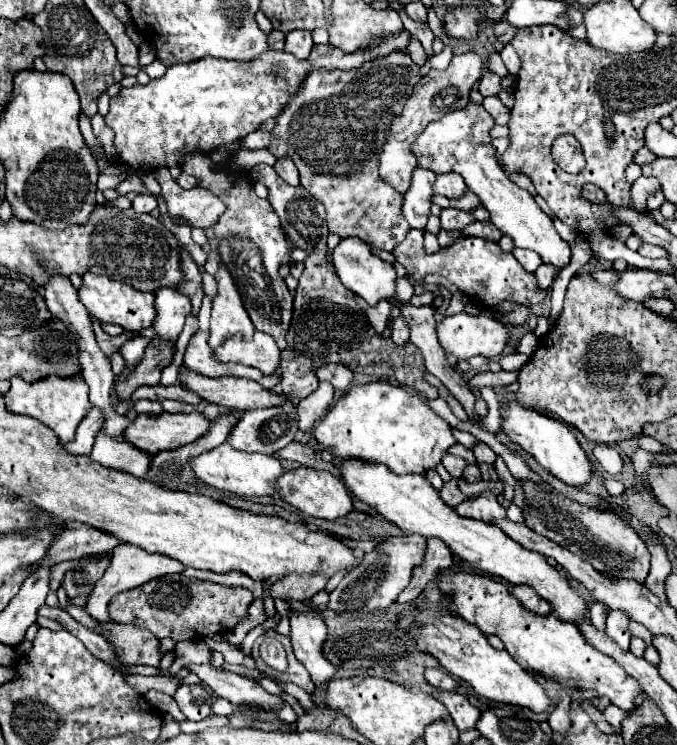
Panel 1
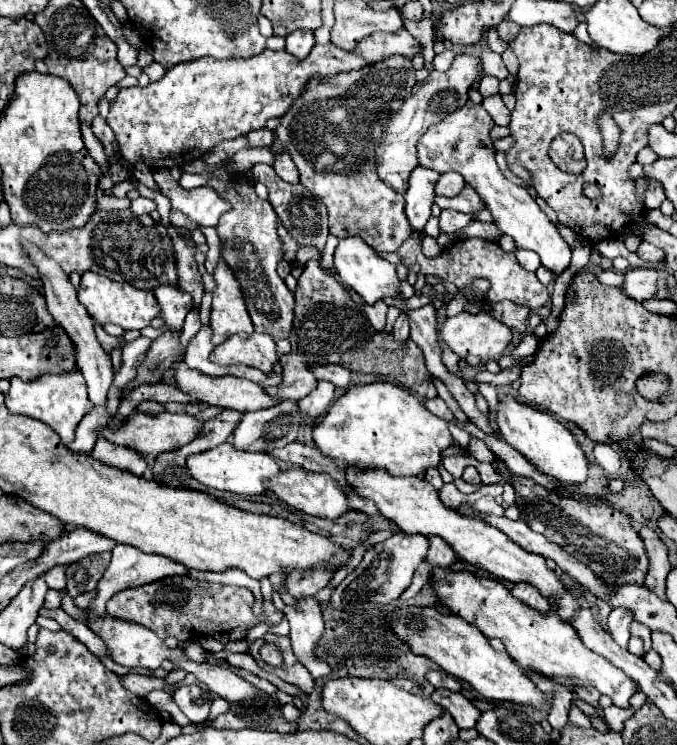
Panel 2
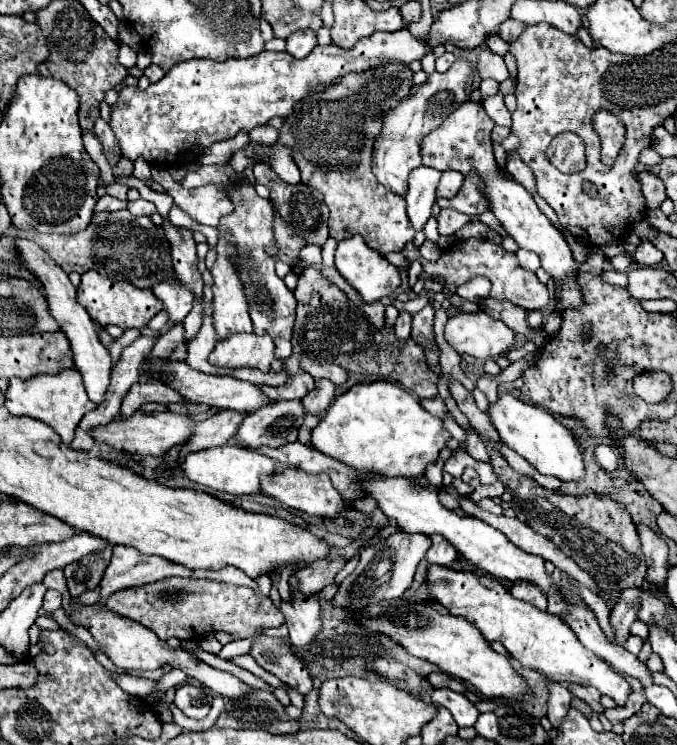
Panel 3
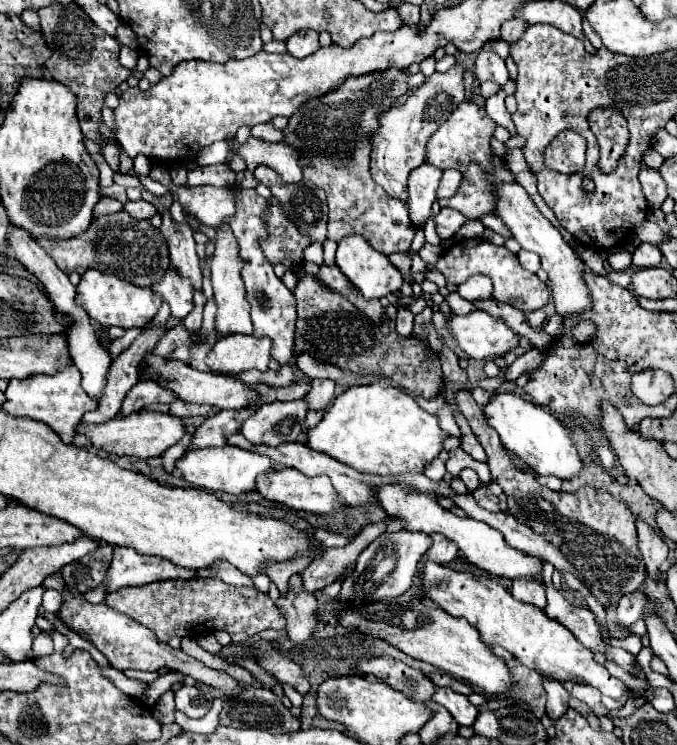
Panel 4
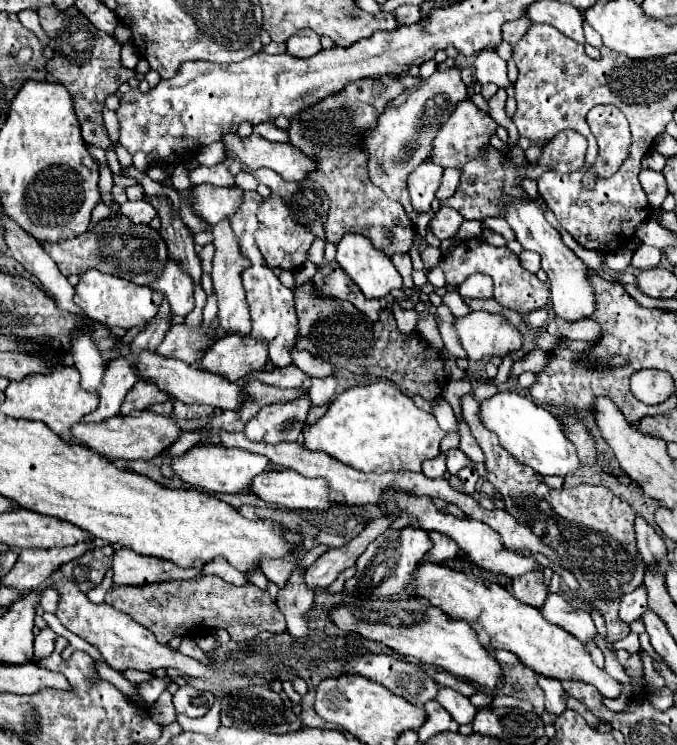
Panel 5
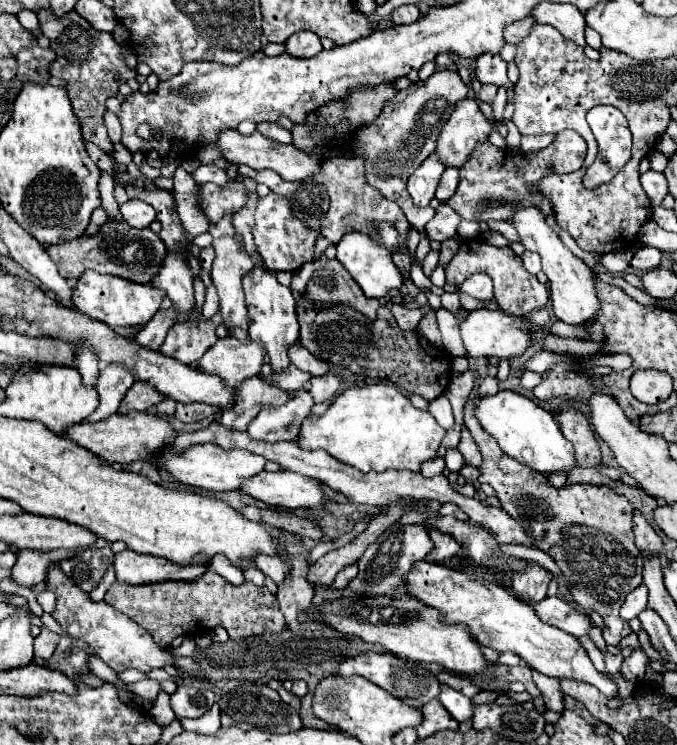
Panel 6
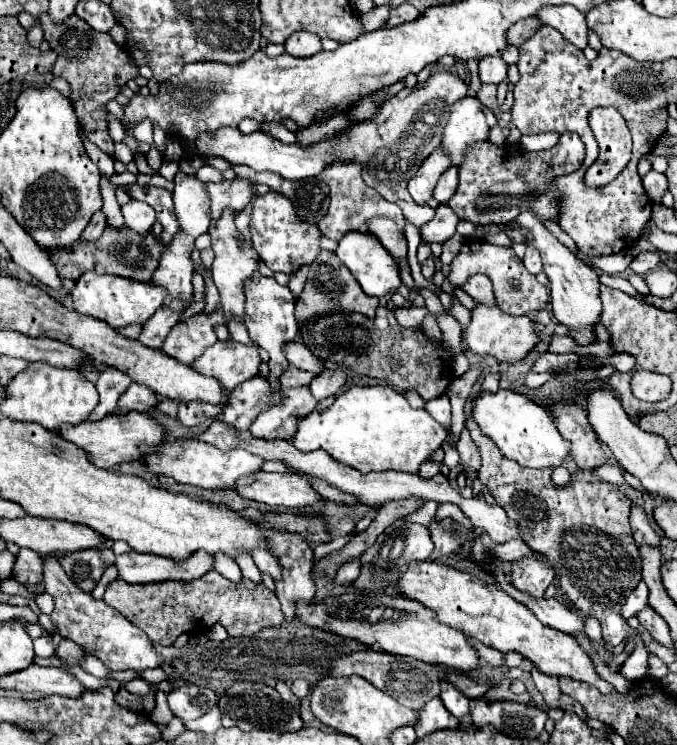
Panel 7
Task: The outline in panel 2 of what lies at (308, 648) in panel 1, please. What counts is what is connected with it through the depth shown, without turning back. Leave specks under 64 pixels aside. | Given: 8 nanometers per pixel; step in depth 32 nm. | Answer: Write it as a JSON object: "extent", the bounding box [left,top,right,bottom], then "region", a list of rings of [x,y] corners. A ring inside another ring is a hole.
{"extent":[284,598,332,680],"region":[[[314,598],[298,600],[298,606],[286,606],[284,614],[290,622],[290,640],[296,658],[306,666],[314,680],[328,680],[332,668],[328,668],[328,664],[316,656],[316,646],[324,634],[320,604]]]}

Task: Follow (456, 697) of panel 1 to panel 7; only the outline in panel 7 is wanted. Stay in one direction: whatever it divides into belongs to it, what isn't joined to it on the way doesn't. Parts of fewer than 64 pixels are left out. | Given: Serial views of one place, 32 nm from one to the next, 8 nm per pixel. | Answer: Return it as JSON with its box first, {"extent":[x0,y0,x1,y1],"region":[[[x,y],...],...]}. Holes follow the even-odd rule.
{"extent":[440,682,470,720],"region":[[[442,682],[440,700],[444,702],[446,710],[448,710],[452,716],[456,716],[458,720],[462,720],[464,716],[470,714],[470,700],[468,700],[462,692],[458,692],[456,688],[452,688],[450,684],[444,684],[444,682]]]}

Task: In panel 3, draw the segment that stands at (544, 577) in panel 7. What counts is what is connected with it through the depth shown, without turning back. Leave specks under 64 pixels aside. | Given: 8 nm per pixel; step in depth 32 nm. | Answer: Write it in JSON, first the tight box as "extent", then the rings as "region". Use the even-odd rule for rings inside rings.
{"extent":[512,582,546,610],"region":[[[514,582],[512,586],[512,596],[518,598],[518,600],[524,600],[532,606],[536,606],[538,610],[546,610],[546,596],[542,594],[542,590],[536,586],[536,584],[530,584],[530,582]]]}

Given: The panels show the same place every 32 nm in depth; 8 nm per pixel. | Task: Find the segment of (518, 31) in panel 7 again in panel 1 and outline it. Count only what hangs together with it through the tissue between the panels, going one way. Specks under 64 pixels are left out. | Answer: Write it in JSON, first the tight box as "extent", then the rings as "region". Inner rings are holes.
{"extent":[494,20,516,44],"region":[[[500,20],[500,22],[494,24],[494,34],[496,34],[496,40],[498,42],[506,44],[506,42],[510,42],[514,38],[516,28],[512,28],[512,24],[508,24],[506,20]]]}

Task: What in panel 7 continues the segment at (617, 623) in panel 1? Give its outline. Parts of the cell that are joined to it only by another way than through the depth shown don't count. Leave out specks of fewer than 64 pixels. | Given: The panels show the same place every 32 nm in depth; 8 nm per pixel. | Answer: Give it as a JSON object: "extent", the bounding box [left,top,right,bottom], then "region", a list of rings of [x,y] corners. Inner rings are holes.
{"extent":[622,582,648,618],"region":[[[640,582],[628,596],[626,604],[622,606],[622,618],[632,618],[636,616],[640,610],[644,610],[648,606],[648,588],[644,582]]]}

